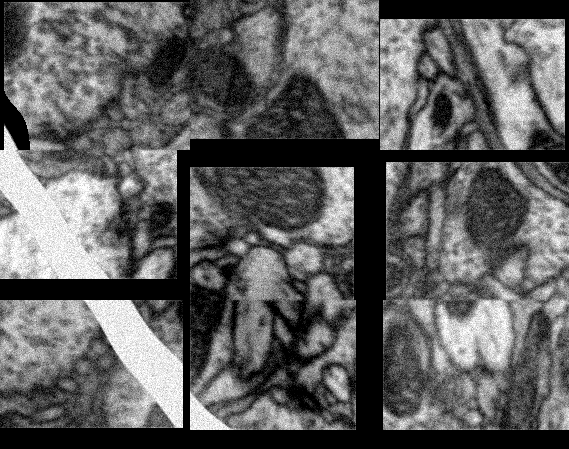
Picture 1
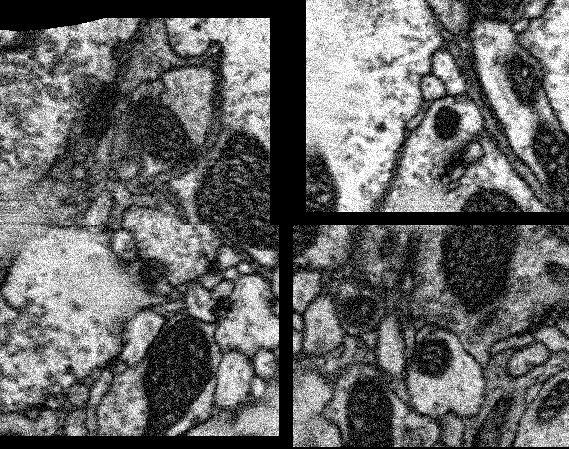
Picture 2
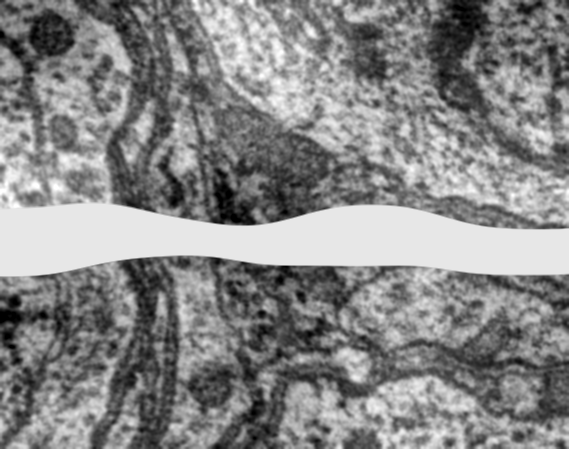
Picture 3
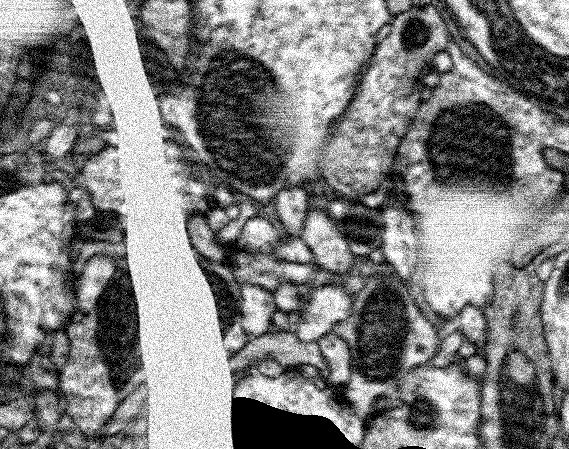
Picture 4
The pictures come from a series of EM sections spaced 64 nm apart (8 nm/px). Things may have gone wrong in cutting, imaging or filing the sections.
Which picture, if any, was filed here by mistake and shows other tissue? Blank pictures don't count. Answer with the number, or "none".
3

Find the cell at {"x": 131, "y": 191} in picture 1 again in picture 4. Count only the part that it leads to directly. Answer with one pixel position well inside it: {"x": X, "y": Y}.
{"x": 78, "y": 195}

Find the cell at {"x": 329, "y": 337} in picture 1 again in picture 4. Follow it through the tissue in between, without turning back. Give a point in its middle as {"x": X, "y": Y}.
{"x": 329, "y": 304}

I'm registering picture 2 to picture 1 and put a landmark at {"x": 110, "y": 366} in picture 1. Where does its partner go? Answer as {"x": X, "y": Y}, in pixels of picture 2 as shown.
{"x": 105, "y": 394}

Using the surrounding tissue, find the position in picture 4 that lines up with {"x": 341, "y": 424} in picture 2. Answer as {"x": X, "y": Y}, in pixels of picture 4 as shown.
{"x": 349, "y": 346}

